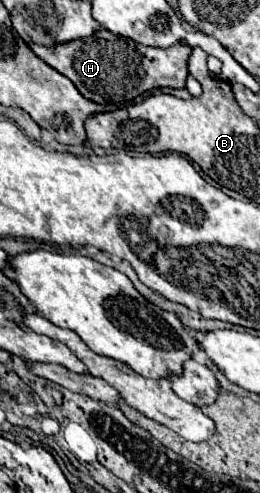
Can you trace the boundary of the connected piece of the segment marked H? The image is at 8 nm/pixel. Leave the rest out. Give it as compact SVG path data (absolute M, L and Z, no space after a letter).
M105 28L97 30L87 40L71 40L67 44L57 44L53 48L47 48L43 44L31 44L29 48L59 74L67 76L83 98L97 104L115 106L135 104L139 96L155 88L185 88L189 76L187 60L193 50L185 40L169 48L151 48L135 44L133 40L127 40L123 36L115 36Z

